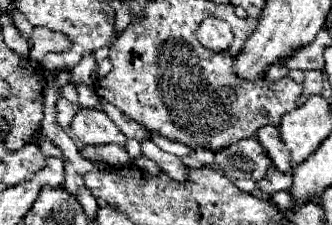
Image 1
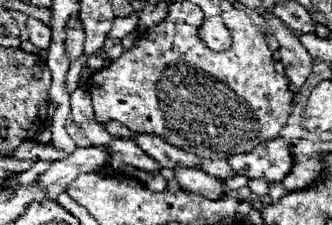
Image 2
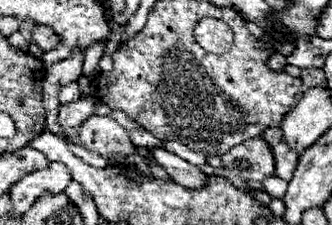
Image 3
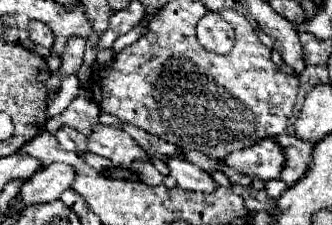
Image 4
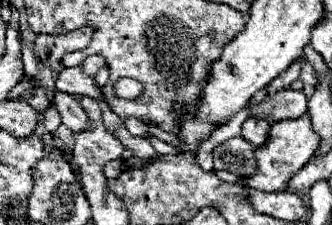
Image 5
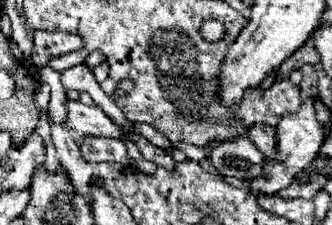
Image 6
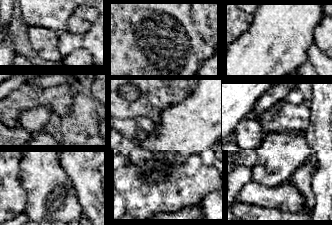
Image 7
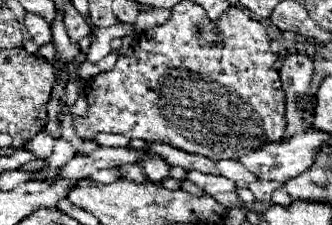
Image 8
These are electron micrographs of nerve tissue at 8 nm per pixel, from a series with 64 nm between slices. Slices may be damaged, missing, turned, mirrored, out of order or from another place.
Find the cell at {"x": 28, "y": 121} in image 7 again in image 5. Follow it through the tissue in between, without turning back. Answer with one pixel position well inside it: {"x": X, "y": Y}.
{"x": 53, "y": 122}

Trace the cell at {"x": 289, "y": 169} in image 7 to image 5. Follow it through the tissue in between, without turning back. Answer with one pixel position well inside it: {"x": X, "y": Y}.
{"x": 292, "y": 144}

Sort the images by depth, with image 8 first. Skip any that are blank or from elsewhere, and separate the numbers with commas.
8, 2, 4, 3, 1, 6, 5, 7

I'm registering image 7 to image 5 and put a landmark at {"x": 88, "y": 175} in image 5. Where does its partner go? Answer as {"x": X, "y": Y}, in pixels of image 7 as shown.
{"x": 81, "y": 176}

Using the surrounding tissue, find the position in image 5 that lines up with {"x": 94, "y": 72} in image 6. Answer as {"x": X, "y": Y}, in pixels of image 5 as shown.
{"x": 96, "y": 72}

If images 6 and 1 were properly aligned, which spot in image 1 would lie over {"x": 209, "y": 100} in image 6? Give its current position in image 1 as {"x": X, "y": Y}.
{"x": 208, "y": 101}

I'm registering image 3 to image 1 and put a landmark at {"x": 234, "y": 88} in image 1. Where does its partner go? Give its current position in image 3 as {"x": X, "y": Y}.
{"x": 234, "y": 86}

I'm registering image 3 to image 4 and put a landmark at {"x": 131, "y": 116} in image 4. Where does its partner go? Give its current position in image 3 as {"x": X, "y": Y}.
{"x": 132, "y": 115}

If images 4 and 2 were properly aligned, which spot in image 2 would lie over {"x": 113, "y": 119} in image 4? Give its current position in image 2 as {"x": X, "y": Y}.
{"x": 113, "y": 118}

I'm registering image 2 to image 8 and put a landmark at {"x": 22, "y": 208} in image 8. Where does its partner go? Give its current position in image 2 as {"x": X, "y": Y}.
{"x": 21, "y": 205}

